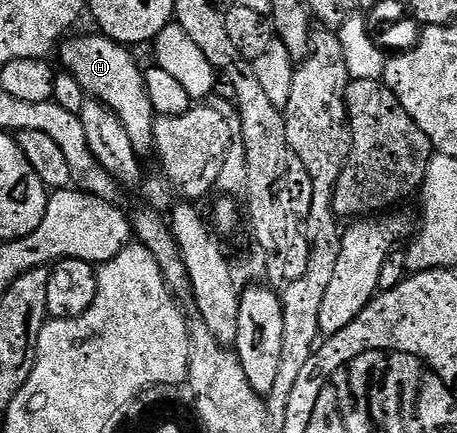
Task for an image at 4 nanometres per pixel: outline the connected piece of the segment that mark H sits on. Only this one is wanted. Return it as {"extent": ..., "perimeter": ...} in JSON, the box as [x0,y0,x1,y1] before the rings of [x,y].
{"extent":[61,33,156,152],"perimeter":[[[101,33],[93,34],[78,35],[75,39],[67,38],[61,44],[62,67],[80,83],[87,96],[98,99],[105,107],[111,107],[117,113],[124,129],[128,131],[128,137],[132,139],[135,151],[149,152],[154,145],[156,112],[148,97],[143,68],[138,68],[137,61],[130,56],[129,46],[107,39]]]}

